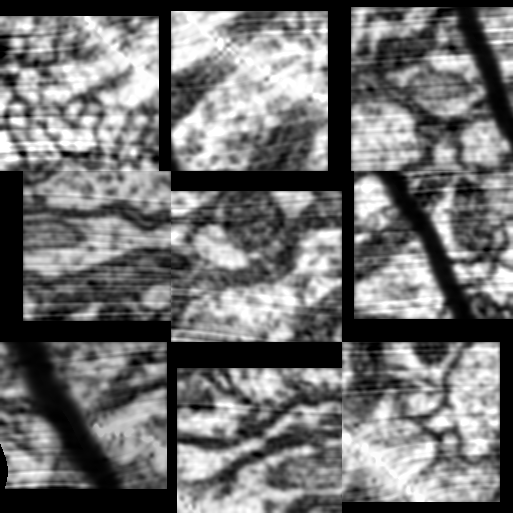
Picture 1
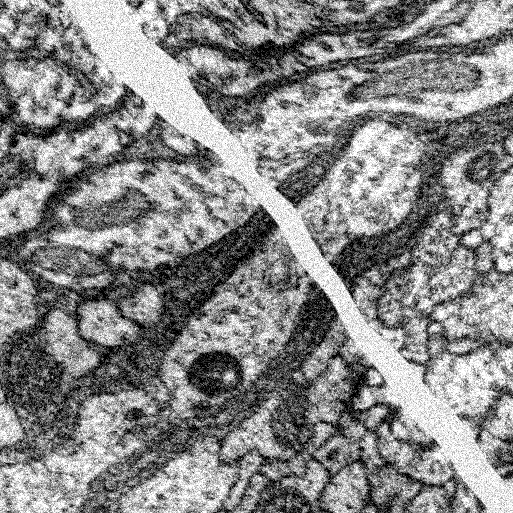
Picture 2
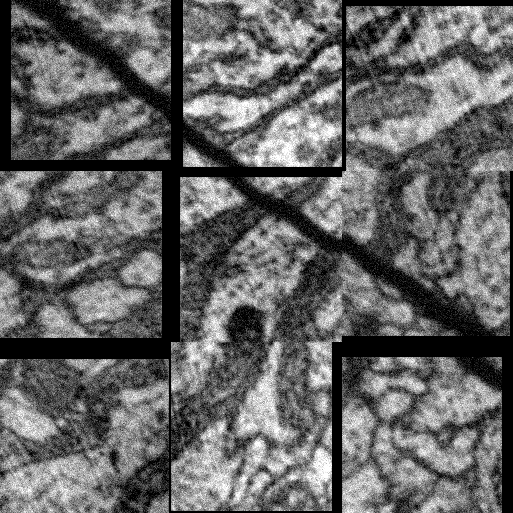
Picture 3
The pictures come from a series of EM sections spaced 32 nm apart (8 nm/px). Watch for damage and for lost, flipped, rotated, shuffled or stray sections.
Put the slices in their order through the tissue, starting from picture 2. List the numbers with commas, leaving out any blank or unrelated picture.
2, 3, 1

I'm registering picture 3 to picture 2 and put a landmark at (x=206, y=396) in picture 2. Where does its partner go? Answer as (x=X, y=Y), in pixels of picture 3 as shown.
(x=223, y=356)

